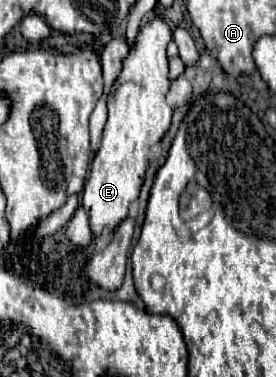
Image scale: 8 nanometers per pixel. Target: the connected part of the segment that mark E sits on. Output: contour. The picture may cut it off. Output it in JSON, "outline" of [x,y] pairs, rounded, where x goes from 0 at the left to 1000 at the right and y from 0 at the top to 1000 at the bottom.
{"outline":[[[558,48],[507,74],[493,127],[449,159],[442,191],[391,249],[391,318],[377,334],[370,387],[333,430],[326,472],[304,488],[297,552],[319,568],[326,610],[348,631],[377,605],[406,615],[464,573],[464,546],[500,525],[536,446],[543,387],[565,382],[616,334],[623,286],[601,276],[609,154],[601,122],[623,106],[616,69],[587,48]]]}

